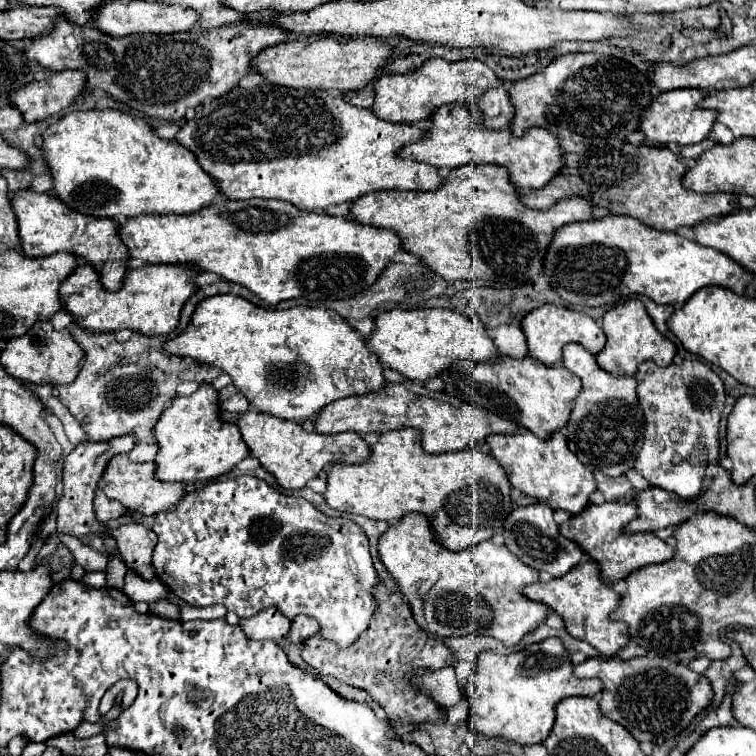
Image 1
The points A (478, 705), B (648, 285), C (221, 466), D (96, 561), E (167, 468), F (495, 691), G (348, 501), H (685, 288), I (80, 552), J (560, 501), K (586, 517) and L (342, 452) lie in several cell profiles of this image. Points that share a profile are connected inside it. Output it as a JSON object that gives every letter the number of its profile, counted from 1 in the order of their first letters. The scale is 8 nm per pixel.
{"A":1,"B":2,"C":3,"D":4,"E":3,"F":1,"G":5,"H":2,"I":4,"J":6,"K":7,"L":8}

